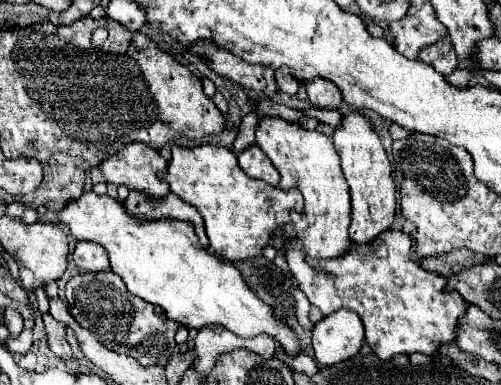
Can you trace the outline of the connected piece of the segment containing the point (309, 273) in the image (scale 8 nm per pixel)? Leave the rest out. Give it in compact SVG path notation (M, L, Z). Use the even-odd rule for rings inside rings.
M386 230L386 232L382 232L382 236L376 236L368 244L368 248L350 242L350 250L346 250L342 256L320 260L320 258L306 256L298 238L288 238L286 262L298 282L298 288L306 294L306 298L310 300L312 306L320 308L320 312L324 316L328 316L340 308L348 308L348 310L356 312L364 322L366 342L372 346L374 354L382 360L390 360L396 354L408 354L408 356L414 352L434 354L440 344L452 342L456 338L454 336L456 324L458 324L460 316L464 316L464 312L466 312L466 304L464 304L462 296L458 296L458 292L454 292L454 290L446 290L444 276L440 276L438 272L424 270L418 262L414 262L410 256L410 248L412 248L412 240L406 232Z

